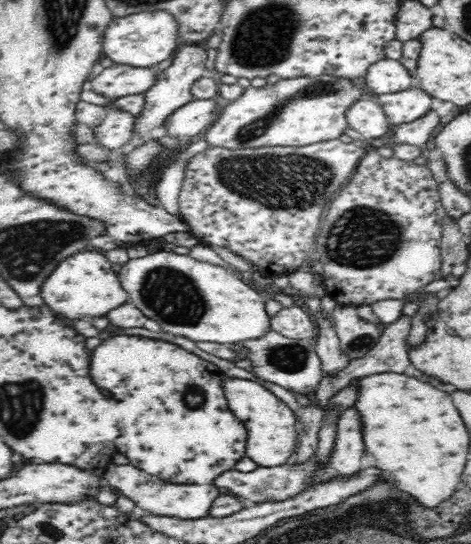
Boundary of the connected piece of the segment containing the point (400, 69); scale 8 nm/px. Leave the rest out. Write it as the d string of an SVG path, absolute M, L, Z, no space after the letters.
M386 58L370 65L364 78L365 85L376 95L404 91L415 85L415 77L398 60Z

